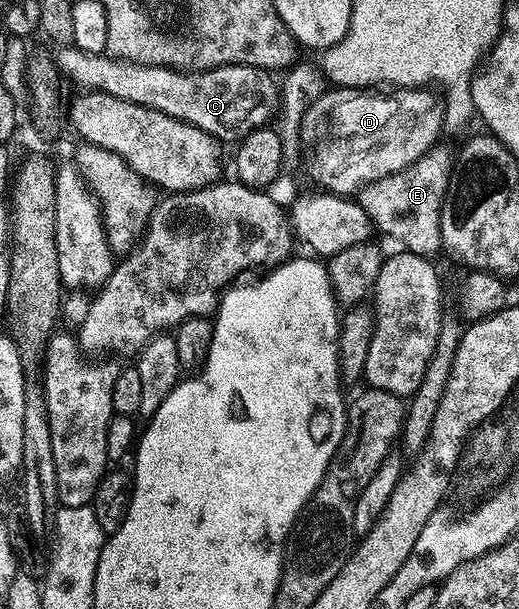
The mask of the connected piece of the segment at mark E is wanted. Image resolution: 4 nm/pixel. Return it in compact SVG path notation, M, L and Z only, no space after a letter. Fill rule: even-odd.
M436 150L427 152L426 155L421 156L420 159L415 162L415 164L409 164L408 167L406 167L406 169L404 169L402 172L398 172L396 175L392 175L388 179L377 180L376 183L372 183L368 185L368 187L363 188L362 191L357 193L356 196L358 203L362 205L362 209L364 209L364 211L370 215L371 225L373 225L377 231L379 228L379 230L382 231L384 235L391 236L391 238L394 240L399 240L399 242L402 243L399 245L401 245L405 251L414 252L418 256L425 256L427 258L433 257L433 252L436 250L439 251L439 249L442 248L442 227L440 226L440 218L442 217L442 203L446 197L446 188L452 183L452 176L450 176L450 160L452 164L451 153L449 156L449 154L446 152L437 152L438 151Z

